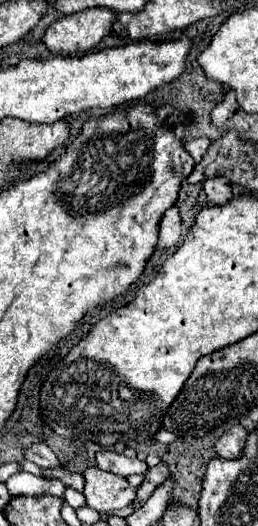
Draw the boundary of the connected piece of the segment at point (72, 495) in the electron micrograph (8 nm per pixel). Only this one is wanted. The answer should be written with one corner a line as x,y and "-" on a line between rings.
65,486
65,502
69,506
73,506
73,508
79,508
79,506
85,504
85,496
81,492
77,492
77,490
73,490
71,486

